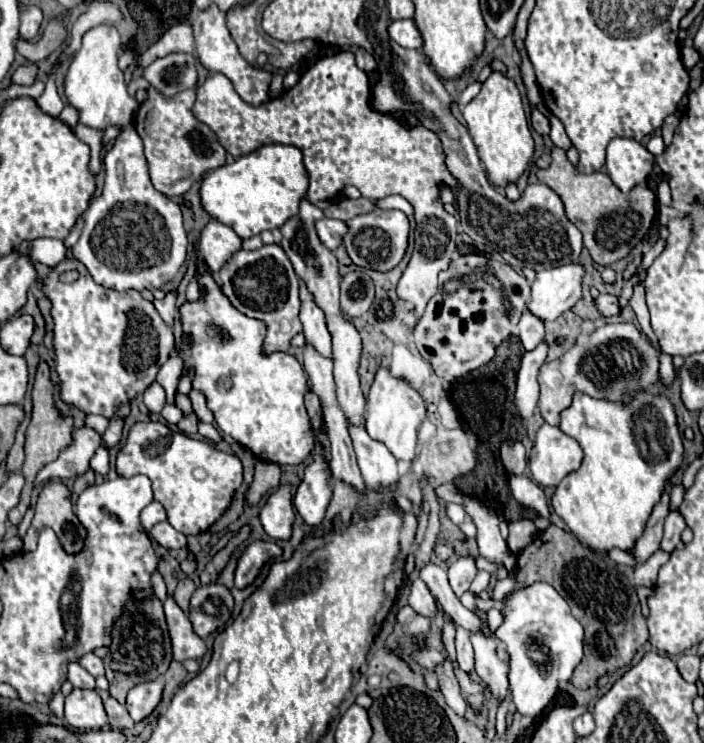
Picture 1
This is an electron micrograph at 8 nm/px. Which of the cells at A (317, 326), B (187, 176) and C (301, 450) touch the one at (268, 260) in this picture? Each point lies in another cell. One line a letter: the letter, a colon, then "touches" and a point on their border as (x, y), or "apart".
A: touches (300, 307)
B: apart
C: touches (249, 317)

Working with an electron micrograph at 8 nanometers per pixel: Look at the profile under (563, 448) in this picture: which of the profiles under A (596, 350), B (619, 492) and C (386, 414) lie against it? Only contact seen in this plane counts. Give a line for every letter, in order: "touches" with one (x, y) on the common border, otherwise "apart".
A: touches (549, 424)
B: touches (580, 448)
C: apart

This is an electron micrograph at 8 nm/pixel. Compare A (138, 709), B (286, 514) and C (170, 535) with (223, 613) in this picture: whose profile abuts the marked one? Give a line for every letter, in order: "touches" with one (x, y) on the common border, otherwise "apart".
A: apart
B: apart
C: apart

